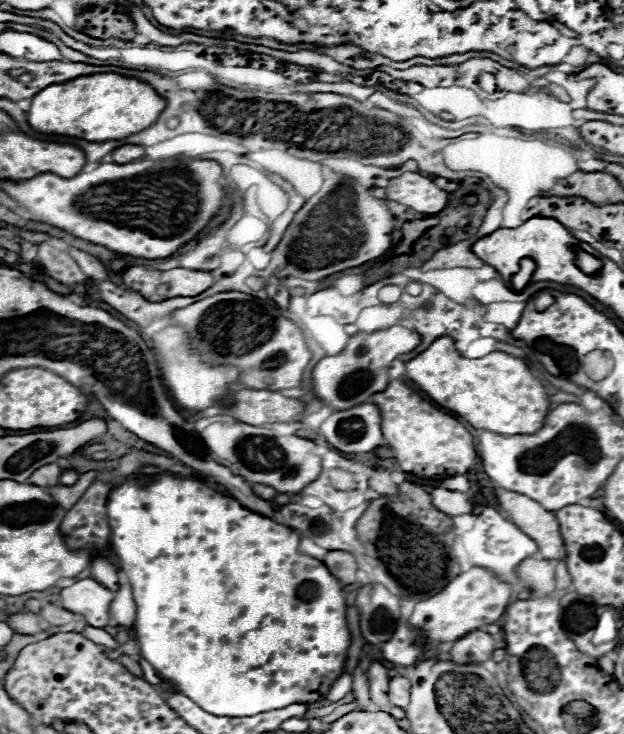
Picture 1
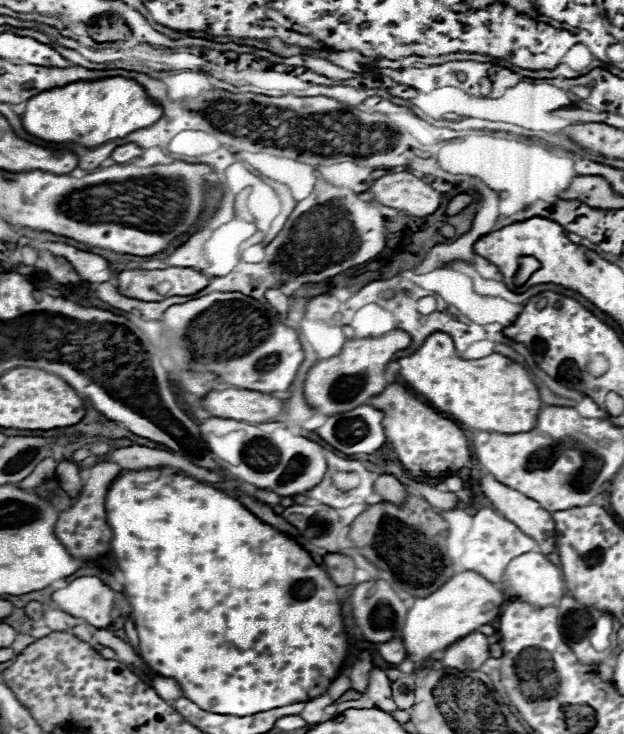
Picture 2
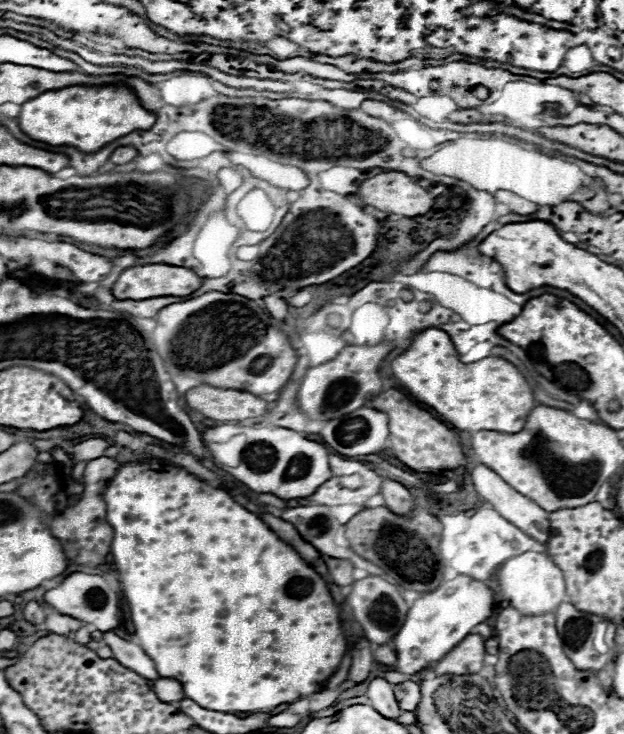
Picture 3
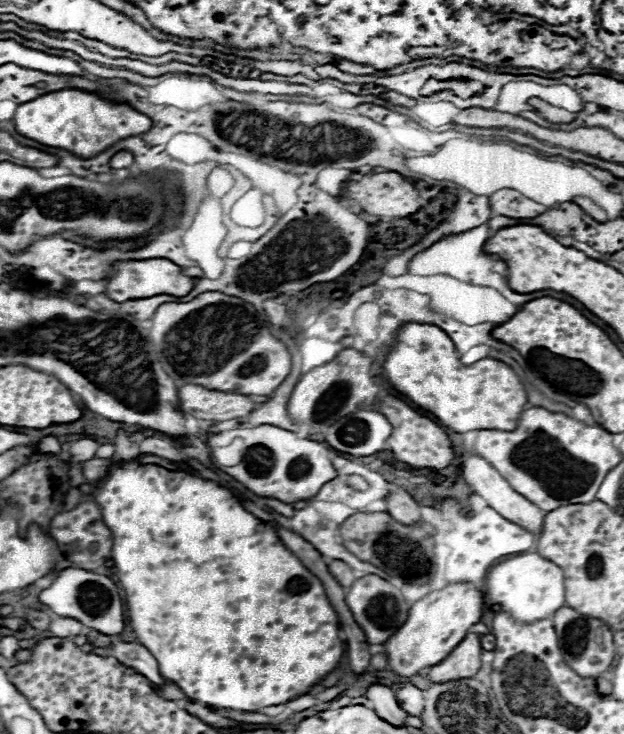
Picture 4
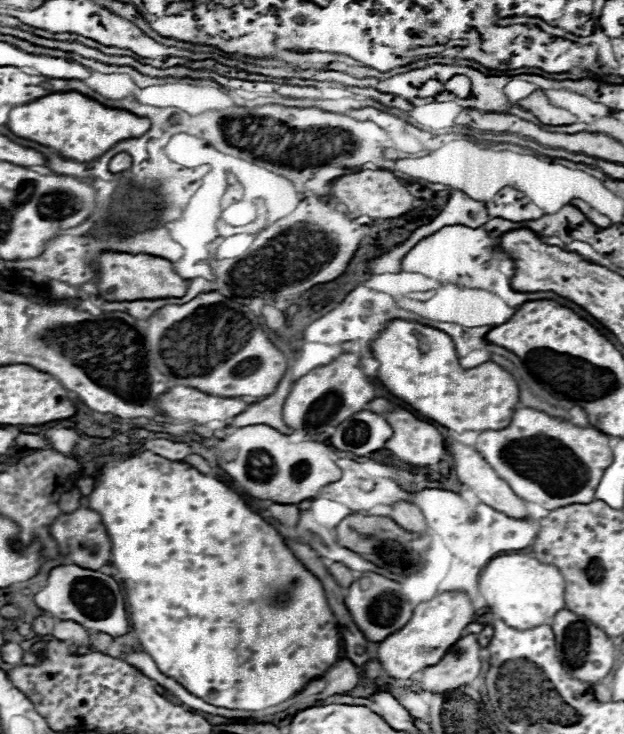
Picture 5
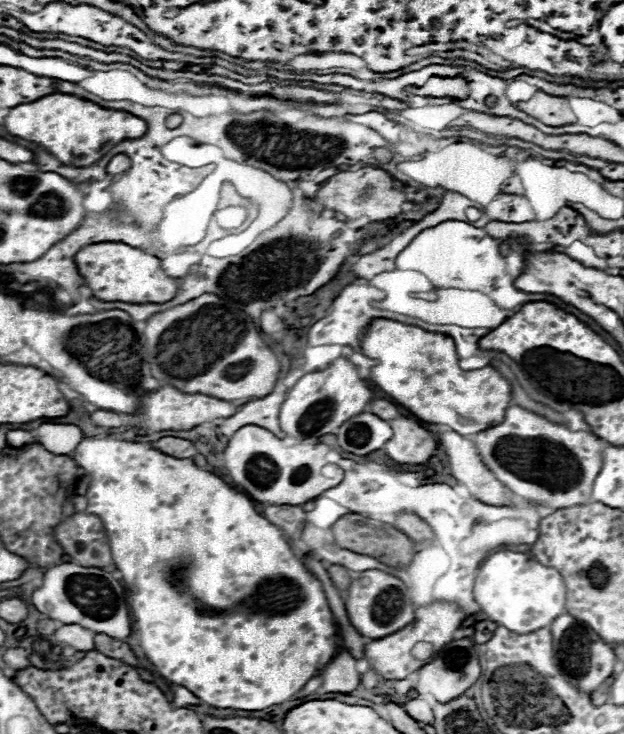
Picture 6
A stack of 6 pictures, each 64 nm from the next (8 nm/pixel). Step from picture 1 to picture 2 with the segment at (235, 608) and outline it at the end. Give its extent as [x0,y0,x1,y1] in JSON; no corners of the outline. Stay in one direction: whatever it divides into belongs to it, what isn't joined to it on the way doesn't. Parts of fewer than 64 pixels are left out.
[106,466,348,716]

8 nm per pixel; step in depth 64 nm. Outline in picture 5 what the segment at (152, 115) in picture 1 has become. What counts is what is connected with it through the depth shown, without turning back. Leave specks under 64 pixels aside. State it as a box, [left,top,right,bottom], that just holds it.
[8,92,150,162]

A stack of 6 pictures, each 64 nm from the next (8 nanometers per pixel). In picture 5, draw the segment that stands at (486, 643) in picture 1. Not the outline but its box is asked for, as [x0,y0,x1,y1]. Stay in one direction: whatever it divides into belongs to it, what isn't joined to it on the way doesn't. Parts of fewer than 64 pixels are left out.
[420,634,480,696]

